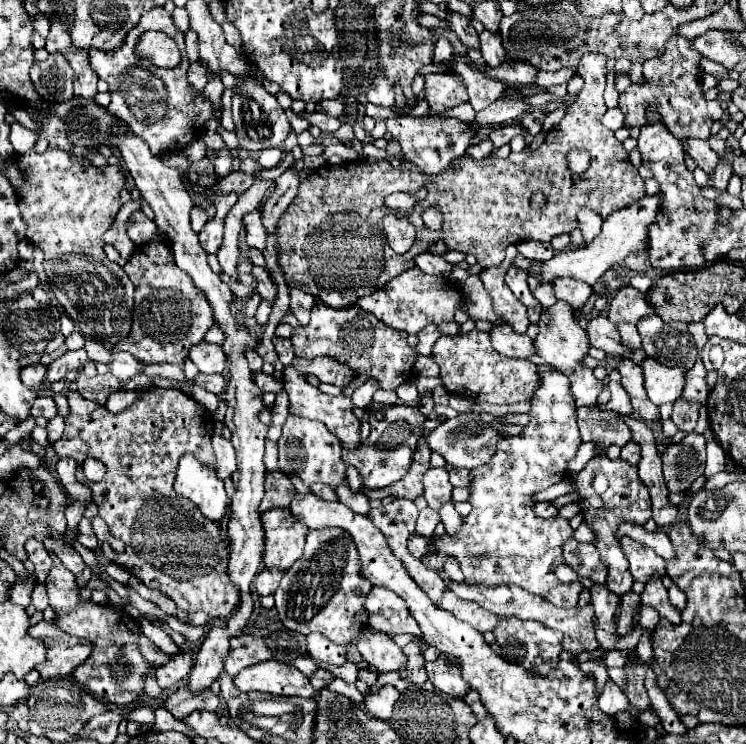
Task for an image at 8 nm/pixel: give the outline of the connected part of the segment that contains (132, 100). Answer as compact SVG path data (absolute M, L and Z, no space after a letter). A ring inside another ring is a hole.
M155 7L147 11L141 21L129 31L123 45L105 53L99 49L89 49L89 63L93 65L93 71L99 75L99 79L107 81L109 85L109 113L123 119L133 135L141 137L155 157L163 153L177 153L185 149L187 143L191 143L199 129L203 128L205 122L214 118L213 103L207 101L201 92L191 89L187 83L187 55L185 55L185 43L183 33L173 25L171 15L163 7ZM155 29L155 31L171 31L171 39L175 39L179 51L181 51L181 63L173 69L161 69L147 61L139 61L135 57L135 43L139 33Z

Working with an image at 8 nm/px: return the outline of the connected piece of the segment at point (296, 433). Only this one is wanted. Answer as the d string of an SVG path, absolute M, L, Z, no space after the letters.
M289 415L283 425L283 435L277 441L279 445L279 471L299 475L305 485L311 485L315 481L327 483L331 487L337 487L345 481L345 463L341 459L341 443L321 421L309 421L303 417Z

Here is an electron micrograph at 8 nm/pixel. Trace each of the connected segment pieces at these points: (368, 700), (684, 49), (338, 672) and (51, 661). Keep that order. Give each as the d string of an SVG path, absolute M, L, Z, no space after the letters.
M383 685L379 691L369 693L365 697L365 711L367 715L377 719L389 719L397 699L399 699L399 691L393 685Z
M669 39L665 45L665 53L661 57L649 59L643 65L643 75L647 79L647 85L635 87L631 85L625 93L619 97L619 107L627 115L625 127L635 127L645 123L645 107L649 103L655 103L659 107L659 113L663 115L663 121L667 129L675 137L697 137L697 139L709 139L711 137L711 125L713 120L707 115L707 101L701 95L701 75L697 71L697 61L701 55L689 47L685 39Z
M315 661L315 663L319 667L329 669L336 677L339 677L346 682L355 683L355 681L357 680L359 669L357 665L352 662L346 661L341 666L327 665L325 663L321 663L320 661Z
M39 621L33 625L29 629L29 635L41 639L47 647L45 663L35 667L45 681L53 677L67 677L91 655L91 643L87 639L67 635L49 621Z

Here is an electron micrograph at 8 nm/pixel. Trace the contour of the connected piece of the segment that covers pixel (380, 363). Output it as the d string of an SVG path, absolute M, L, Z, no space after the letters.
M315 301L311 309L311 321L305 327L295 327L291 343L295 347L295 355L307 361L327 355L335 361L349 365L353 371L353 381L343 387L345 395L353 395L353 391L369 379L377 379L381 389L397 389L401 383L411 379L413 363L417 353L407 343L407 333L401 333L385 323L381 323L371 313L359 307L333 309L323 301Z

